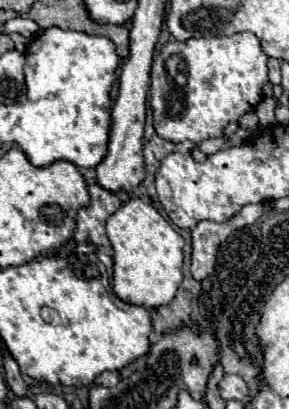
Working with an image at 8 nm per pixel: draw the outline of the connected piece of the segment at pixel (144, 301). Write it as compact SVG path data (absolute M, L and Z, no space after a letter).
M135 198L107 220L107 236L113 248L113 292L123 302L147 310L169 304L183 280L183 238L171 224L151 204Z

